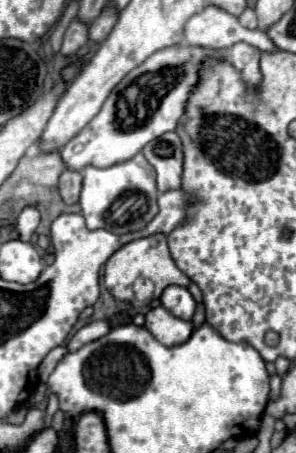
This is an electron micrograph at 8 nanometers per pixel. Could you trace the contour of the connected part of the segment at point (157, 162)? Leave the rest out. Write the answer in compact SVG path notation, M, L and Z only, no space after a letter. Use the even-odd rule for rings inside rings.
M176 131L164 133L162 137L154 139L152 143L148 143L142 149L142 153L158 173L158 191L160 193L180 187L184 153L182 153L182 143L180 143L180 137L176 135Z

